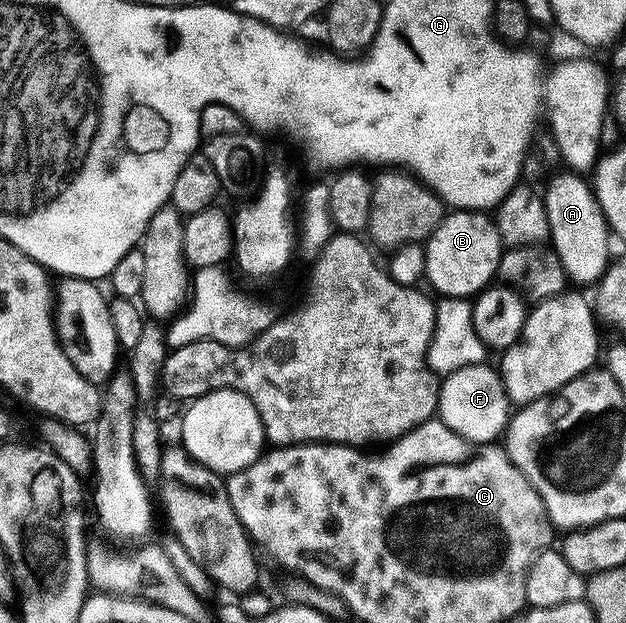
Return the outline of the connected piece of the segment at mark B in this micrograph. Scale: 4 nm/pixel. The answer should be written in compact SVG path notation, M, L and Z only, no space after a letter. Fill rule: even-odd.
M452 210L426 241L424 275L427 283L432 283L440 291L441 297L472 298L493 283L501 251L500 235L491 215L480 210Z

